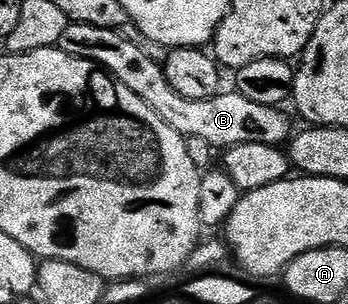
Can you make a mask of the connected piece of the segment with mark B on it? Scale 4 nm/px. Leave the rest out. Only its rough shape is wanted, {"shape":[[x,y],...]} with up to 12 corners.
{"shape":[[69,23],[59,45],[99,64],[171,130],[215,150],[284,145],[289,120],[235,90],[195,102],[120,31]]}

